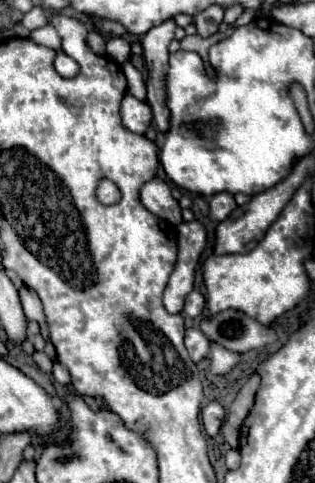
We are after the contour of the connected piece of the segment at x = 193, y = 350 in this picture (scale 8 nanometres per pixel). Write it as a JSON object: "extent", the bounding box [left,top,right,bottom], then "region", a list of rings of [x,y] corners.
{"extent":[185,329,211,363],"region":[[[187,329],[185,333],[185,347],[189,351],[189,357],[199,363],[201,359],[205,359],[211,351],[211,343],[209,339],[203,335],[201,329]]]}

